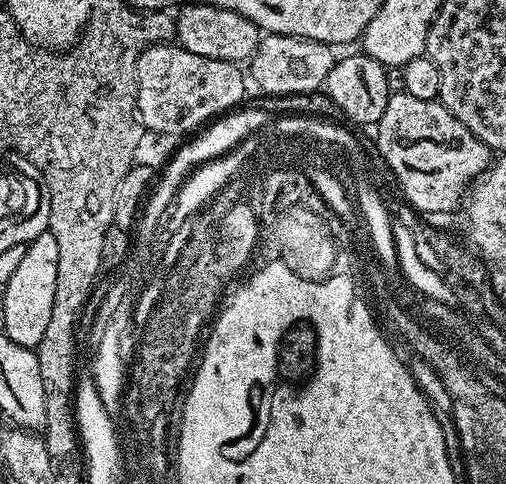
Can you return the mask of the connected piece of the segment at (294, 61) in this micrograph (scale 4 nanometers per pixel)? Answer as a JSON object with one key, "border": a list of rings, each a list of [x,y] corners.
{"border":[[[282,34],[261,35],[254,65],[256,73],[250,80],[257,84],[266,96],[302,95],[323,89],[330,70],[334,70],[338,52],[333,45],[323,44],[317,40],[307,40],[301,36],[283,36]]]}

